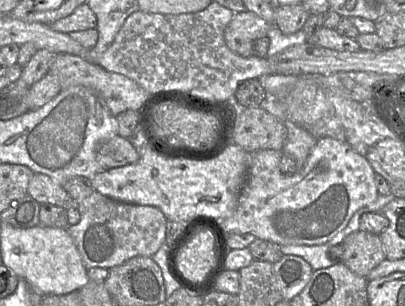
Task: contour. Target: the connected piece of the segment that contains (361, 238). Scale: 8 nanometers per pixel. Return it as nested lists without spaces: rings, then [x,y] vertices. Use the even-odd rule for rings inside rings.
[[[358,230],[348,235],[342,244],[344,247],[342,263],[359,276],[367,277],[371,270],[387,259],[379,234]]]

